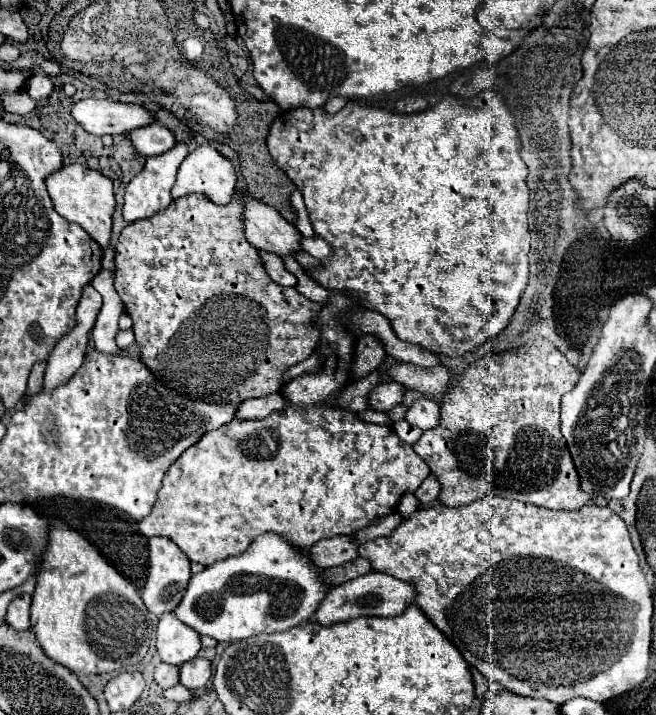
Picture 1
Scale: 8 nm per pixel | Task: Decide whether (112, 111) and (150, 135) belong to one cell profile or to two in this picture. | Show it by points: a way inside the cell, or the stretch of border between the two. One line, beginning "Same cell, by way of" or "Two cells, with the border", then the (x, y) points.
Two cells, with the border (128, 133), (132, 132), (134, 129), (145, 127), (147, 124), (155, 122)

